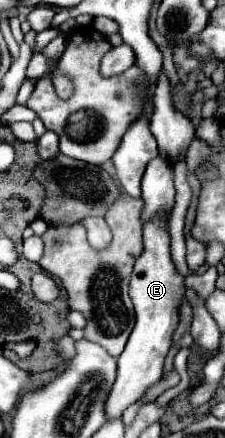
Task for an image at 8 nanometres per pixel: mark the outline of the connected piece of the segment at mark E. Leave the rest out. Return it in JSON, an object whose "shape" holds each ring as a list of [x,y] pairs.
{"shape":[[[143,224],[143,252],[135,262],[129,286],[137,322],[123,354],[117,358],[117,380],[105,400],[107,420],[121,418],[125,408],[135,404],[163,374],[163,360],[171,348],[173,328],[177,328],[177,308],[185,294],[185,276],[177,274],[173,264],[171,236],[167,230],[169,228],[157,228],[157,224]]]}

